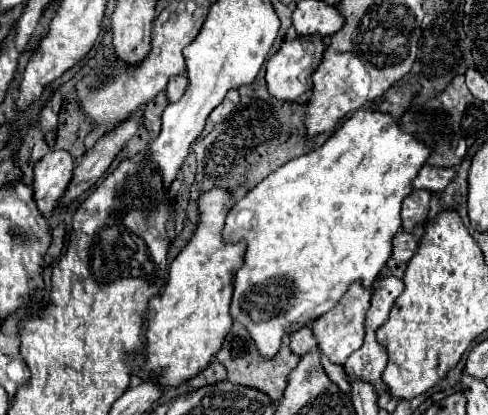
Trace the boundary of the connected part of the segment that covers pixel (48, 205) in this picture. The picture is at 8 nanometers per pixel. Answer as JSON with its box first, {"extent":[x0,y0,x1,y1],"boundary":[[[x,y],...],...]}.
{"extent":[34,151,74,217],"boundary":[[[50,151],[34,165],[34,201],[44,217],[56,209],[74,175],[74,159],[68,151]]]}

